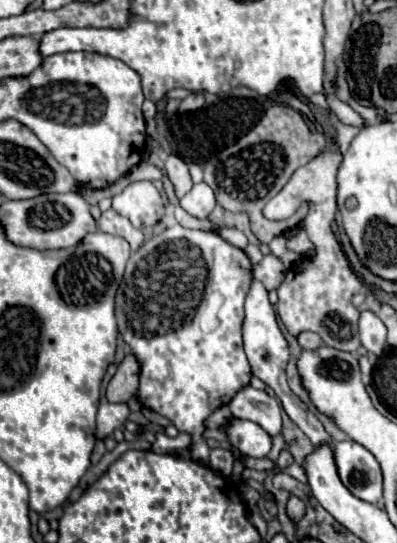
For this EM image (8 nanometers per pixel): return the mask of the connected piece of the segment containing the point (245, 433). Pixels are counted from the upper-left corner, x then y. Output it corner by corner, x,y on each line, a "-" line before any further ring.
230,417
222,429
226,431
228,443
248,457
266,457
272,447
272,437
254,421

